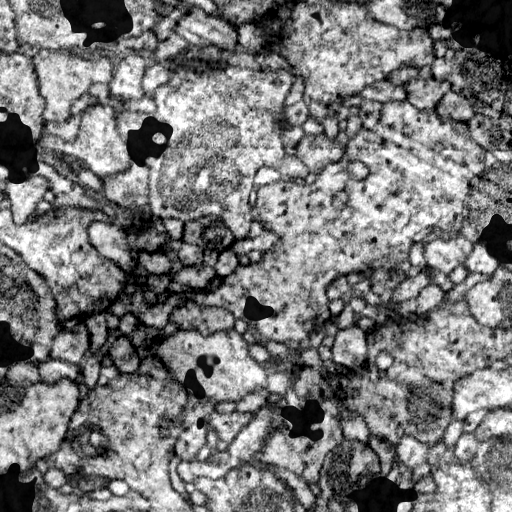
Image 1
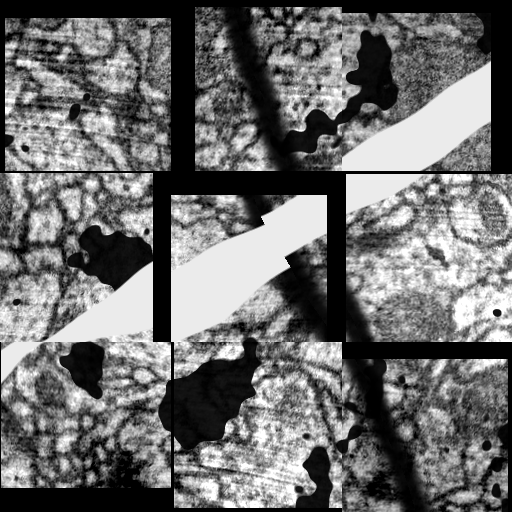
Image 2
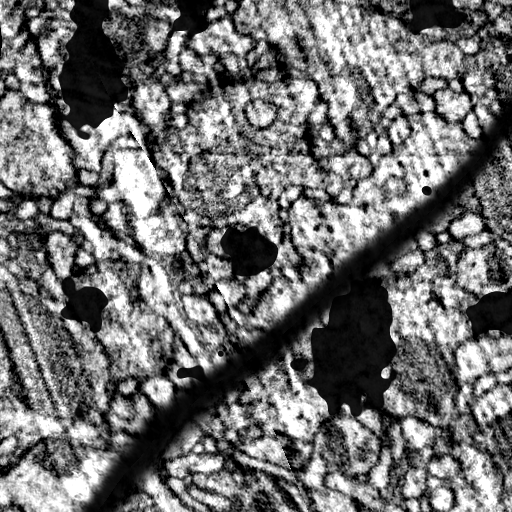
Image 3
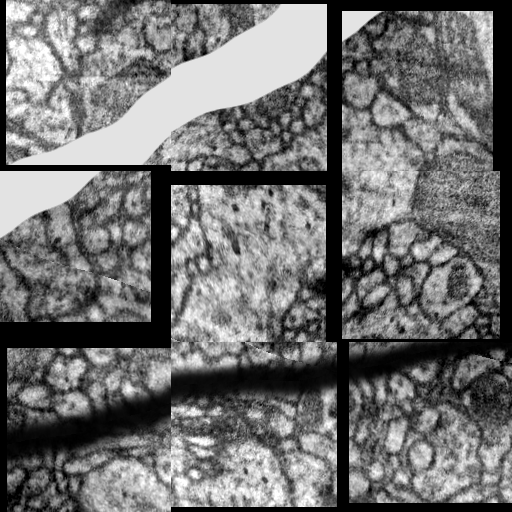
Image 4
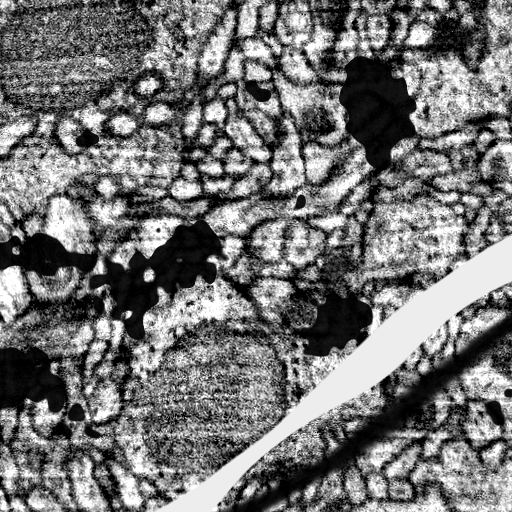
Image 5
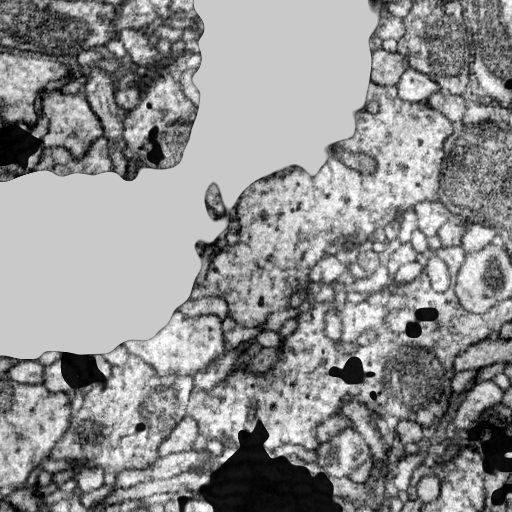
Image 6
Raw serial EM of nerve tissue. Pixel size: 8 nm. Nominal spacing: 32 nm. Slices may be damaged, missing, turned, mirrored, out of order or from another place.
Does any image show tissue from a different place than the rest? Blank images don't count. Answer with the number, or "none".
5

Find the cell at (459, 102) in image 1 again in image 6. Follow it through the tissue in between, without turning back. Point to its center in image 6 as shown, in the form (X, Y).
(416, 87)

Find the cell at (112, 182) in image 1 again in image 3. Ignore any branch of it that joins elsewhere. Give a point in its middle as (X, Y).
(166, 233)

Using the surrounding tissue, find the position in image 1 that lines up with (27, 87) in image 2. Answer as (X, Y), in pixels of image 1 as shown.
(40, 197)

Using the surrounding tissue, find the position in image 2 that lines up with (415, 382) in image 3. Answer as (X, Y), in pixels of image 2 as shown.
(402, 334)

